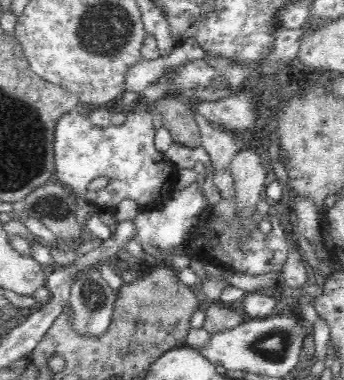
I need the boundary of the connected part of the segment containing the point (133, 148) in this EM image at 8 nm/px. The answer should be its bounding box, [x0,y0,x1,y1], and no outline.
[53,106,179,213]

